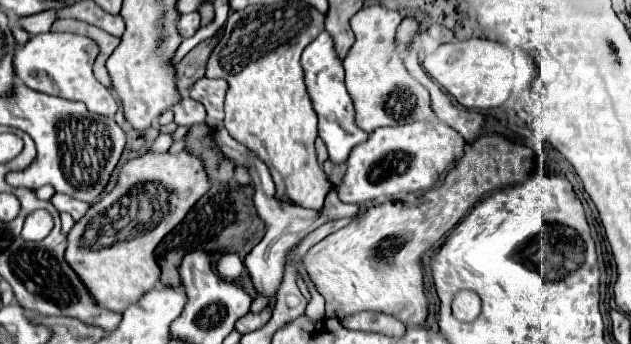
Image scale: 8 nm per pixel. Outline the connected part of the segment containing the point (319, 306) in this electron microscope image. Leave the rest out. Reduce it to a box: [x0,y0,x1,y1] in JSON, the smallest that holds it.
[305,278,325,320]

